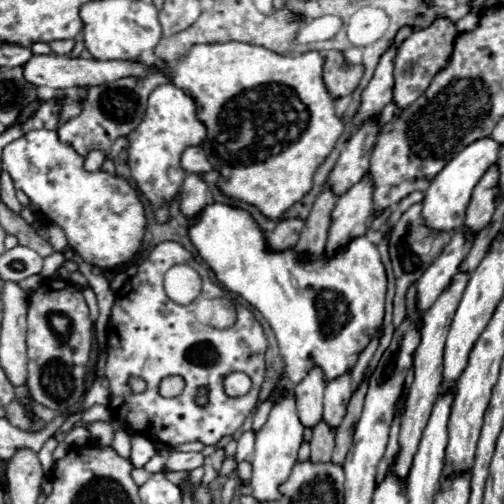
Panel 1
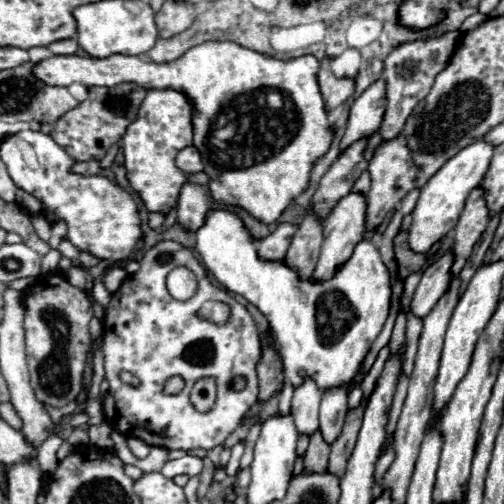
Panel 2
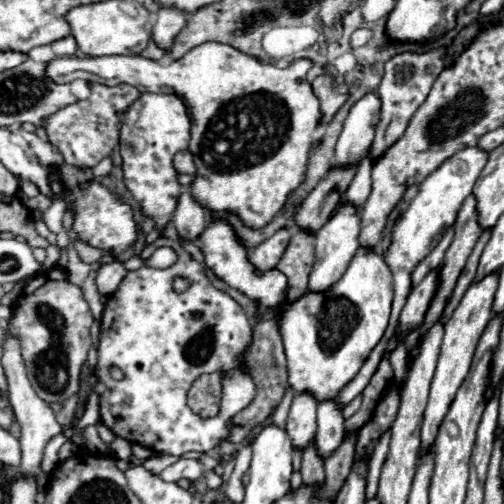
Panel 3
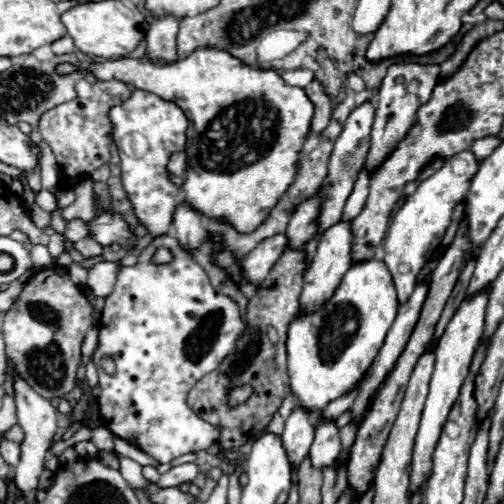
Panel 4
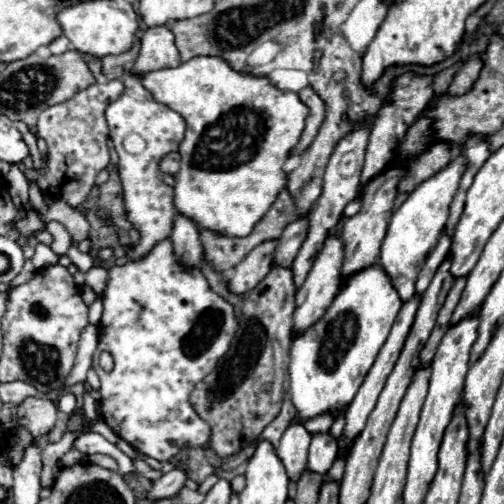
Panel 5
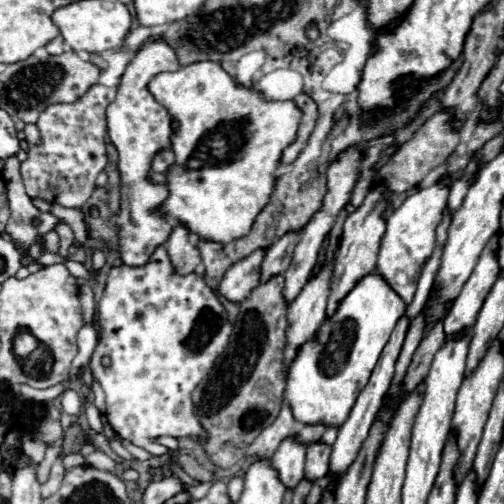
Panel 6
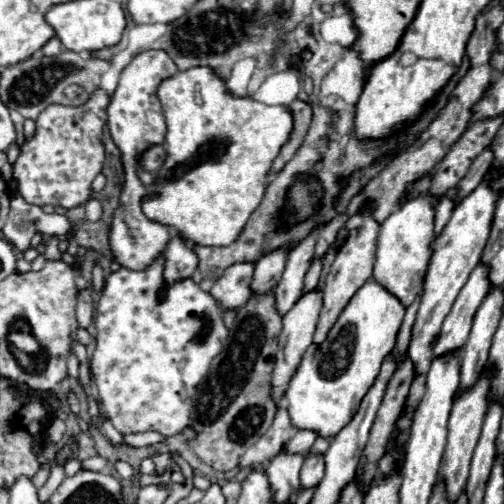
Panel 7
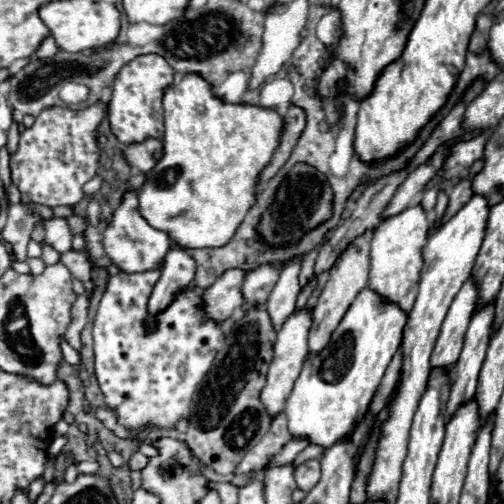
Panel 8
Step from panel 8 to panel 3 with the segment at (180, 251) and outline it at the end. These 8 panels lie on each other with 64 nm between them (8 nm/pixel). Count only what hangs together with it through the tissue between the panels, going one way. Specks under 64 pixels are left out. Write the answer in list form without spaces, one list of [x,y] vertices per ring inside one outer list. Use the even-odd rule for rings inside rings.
[[[182,192],[172,222],[182,238],[198,238],[206,226],[206,214],[208,210],[190,192]]]

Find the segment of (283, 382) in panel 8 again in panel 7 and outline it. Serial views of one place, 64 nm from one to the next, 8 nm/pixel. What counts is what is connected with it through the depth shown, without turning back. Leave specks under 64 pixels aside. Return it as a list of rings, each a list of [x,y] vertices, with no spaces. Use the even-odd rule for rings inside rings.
[[[312,290],[306,292],[304,296],[300,296],[300,300],[284,314],[282,322],[284,328],[280,332],[280,346],[278,346],[278,354],[276,354],[276,364],[274,364],[274,372],[272,372],[272,396],[276,402],[280,402],[280,396],[284,394],[294,370],[298,368],[302,354],[306,352],[306,348],[312,344],[312,336],[316,332],[316,324],[320,320],[320,308],[322,308],[322,290]]]

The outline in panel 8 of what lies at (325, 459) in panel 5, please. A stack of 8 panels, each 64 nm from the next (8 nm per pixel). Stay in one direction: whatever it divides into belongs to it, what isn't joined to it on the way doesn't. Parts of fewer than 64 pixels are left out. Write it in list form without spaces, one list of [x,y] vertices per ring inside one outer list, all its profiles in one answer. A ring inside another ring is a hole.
[[[308,460],[296,468],[296,484],[300,490],[308,492],[320,480],[320,460]]]

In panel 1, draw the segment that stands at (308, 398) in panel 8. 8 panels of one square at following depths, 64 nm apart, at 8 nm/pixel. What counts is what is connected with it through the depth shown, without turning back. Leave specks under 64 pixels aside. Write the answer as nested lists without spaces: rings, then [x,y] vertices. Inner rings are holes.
[[[212,202],[202,208],[188,224],[190,240],[202,260],[214,270],[216,278],[230,290],[240,294],[252,308],[256,308],[270,324],[276,334],[280,354],[286,362],[288,380],[298,384],[308,370],[320,366],[326,380],[332,380],[346,370],[350,370],[358,354],[366,348],[372,334],[378,332],[384,318],[384,298],[386,298],[386,272],[380,262],[378,248],[366,240],[366,236],[352,238],[346,246],[338,248],[330,258],[326,254],[312,256],[308,252],[296,252],[288,248],[284,252],[272,252],[266,246],[266,234],[256,224],[256,220],[244,210],[234,208],[224,202]]]

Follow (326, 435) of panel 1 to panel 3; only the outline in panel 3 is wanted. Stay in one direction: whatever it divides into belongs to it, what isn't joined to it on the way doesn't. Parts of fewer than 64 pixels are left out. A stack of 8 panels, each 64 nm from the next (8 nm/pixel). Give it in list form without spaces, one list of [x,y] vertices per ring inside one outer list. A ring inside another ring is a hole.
[[[314,442],[304,450],[300,472],[302,472],[304,484],[322,484],[324,480],[324,458],[318,454],[318,448]]]

